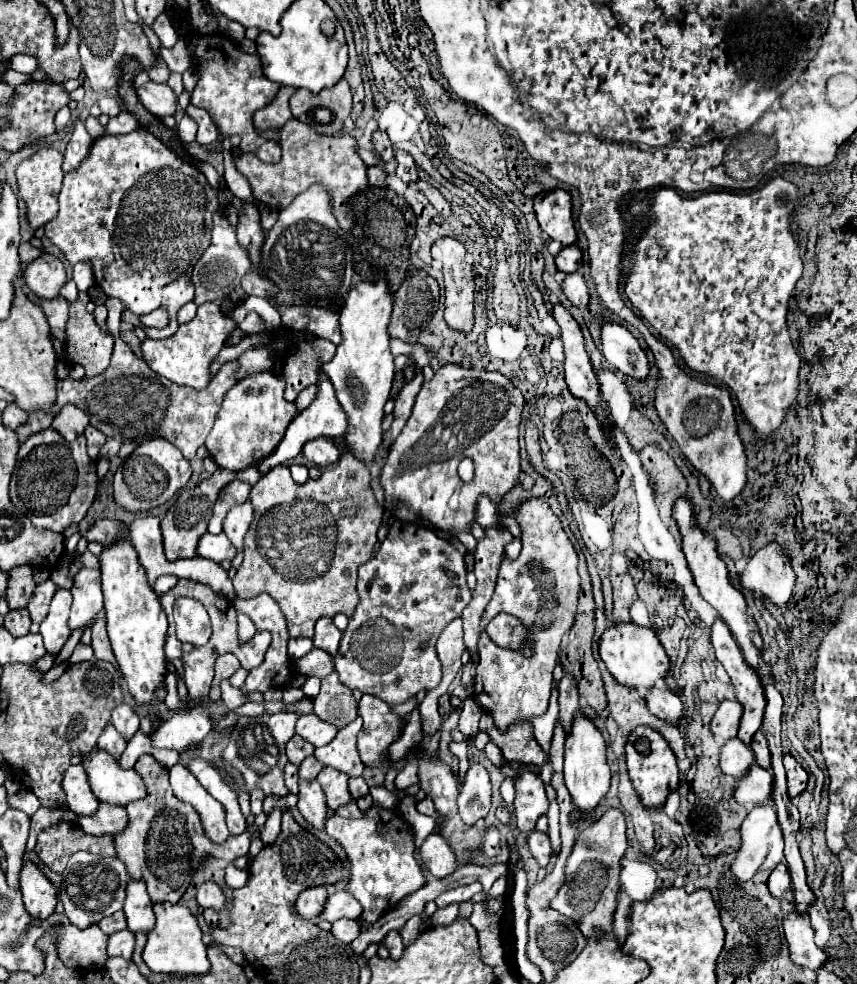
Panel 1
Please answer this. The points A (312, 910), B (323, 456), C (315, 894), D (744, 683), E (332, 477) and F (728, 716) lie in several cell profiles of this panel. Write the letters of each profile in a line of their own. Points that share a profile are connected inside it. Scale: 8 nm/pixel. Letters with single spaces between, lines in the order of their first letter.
A C
B
D
E
F

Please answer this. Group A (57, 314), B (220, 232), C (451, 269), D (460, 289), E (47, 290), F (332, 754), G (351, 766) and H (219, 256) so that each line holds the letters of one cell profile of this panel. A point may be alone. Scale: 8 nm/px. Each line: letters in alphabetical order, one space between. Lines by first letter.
A
B H
C D
E
F G

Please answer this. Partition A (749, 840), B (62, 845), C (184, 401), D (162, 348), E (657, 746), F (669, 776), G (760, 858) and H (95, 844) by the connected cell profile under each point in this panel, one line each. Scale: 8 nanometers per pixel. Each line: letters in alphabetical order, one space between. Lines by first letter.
A G
B H
C
D
E F

